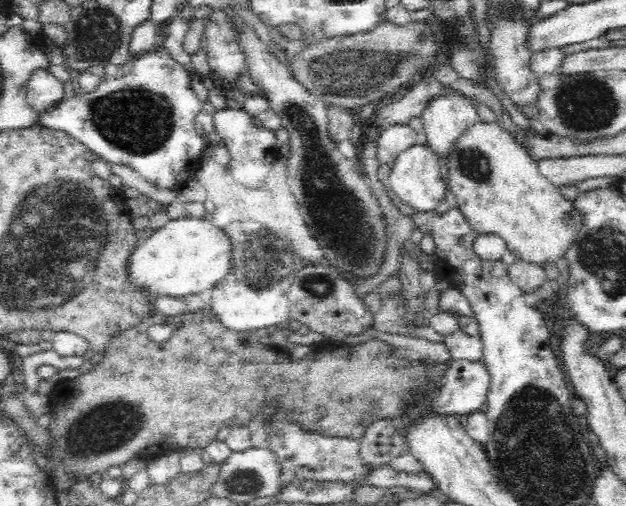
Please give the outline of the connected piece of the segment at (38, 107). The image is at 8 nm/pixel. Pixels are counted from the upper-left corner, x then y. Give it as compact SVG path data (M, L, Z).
M36 69L27 80L25 91L27 103L37 115L49 111L65 95L63 82L47 69Z

